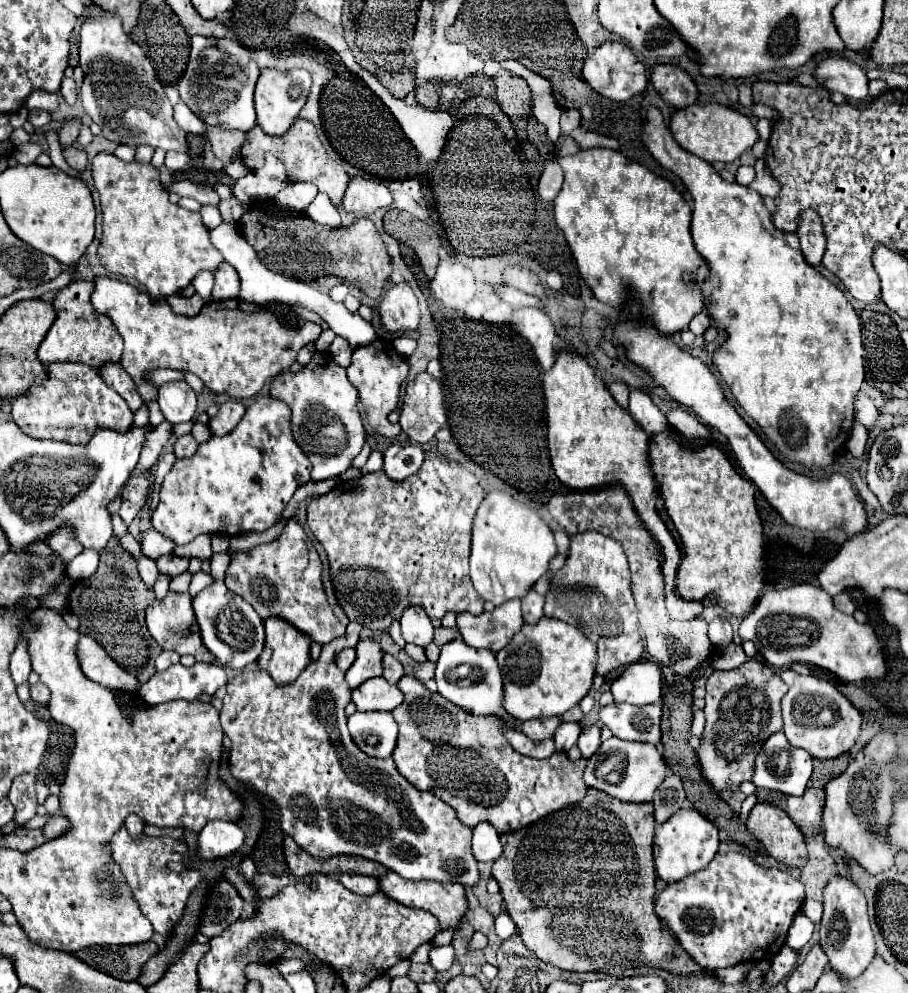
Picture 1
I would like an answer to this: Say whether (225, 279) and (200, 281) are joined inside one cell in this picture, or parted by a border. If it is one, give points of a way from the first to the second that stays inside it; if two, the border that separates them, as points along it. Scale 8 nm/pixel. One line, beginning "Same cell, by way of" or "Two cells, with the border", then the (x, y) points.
Two cells, with the border (209, 301), (210, 294), (212, 293), (214, 287), (215, 273)

